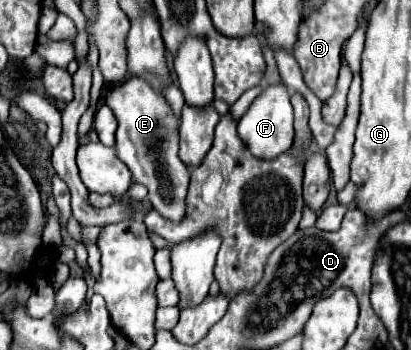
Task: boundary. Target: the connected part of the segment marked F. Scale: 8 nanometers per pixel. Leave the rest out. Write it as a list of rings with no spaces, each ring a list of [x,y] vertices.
[[[283,83],[267,85],[265,91],[251,103],[251,107],[245,111],[245,115],[237,123],[239,137],[243,143],[247,143],[247,149],[255,157],[271,159],[281,153],[285,153],[293,145],[293,107],[289,101],[289,91]]]

